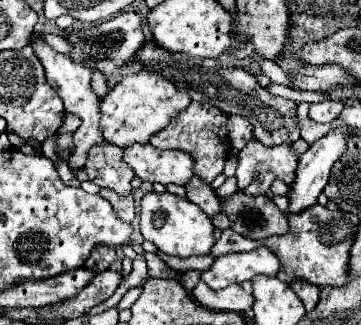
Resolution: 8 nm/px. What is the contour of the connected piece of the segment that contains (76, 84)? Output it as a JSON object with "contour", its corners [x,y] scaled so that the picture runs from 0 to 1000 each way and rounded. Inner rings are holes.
{"contour":[[[105,129],[89,142],[100,172],[111,178],[122,215],[127,215],[127,240],[133,240],[133,258],[161,283],[161,295],[172,302],[177,326],[183,326],[183,345],[216,357],[227,369],[222,394],[205,406],[205,462],[199,462],[199,480],[194,480],[194,517],[222,517],[238,505],[238,480],[249,468],[255,449],[266,443],[299,443],[294,425],[283,418],[283,394],[277,394],[277,302],[260,289],[249,252],[255,252],[255,222],[222,197],[205,197],[183,166],[161,166],[150,160],[139,142],[127,142],[122,129]]]}

